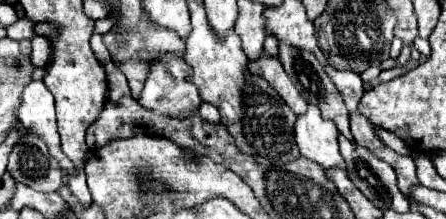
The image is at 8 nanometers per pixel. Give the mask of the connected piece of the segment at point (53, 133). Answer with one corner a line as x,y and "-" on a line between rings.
31,81
29,85
25,85
17,117
27,131
41,135
41,139
49,147
49,153
53,153
53,157
57,157
57,161
65,173
69,169
73,169
73,165
69,165
69,159
61,153
53,95
45,89
43,81

